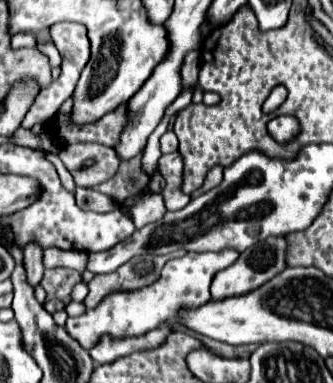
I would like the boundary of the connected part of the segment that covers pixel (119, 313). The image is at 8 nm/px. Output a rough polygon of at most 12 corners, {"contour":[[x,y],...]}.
{"contour":[[235,250],[187,252],[159,280],[67,318],[85,348],[143,336],[197,308]]}

